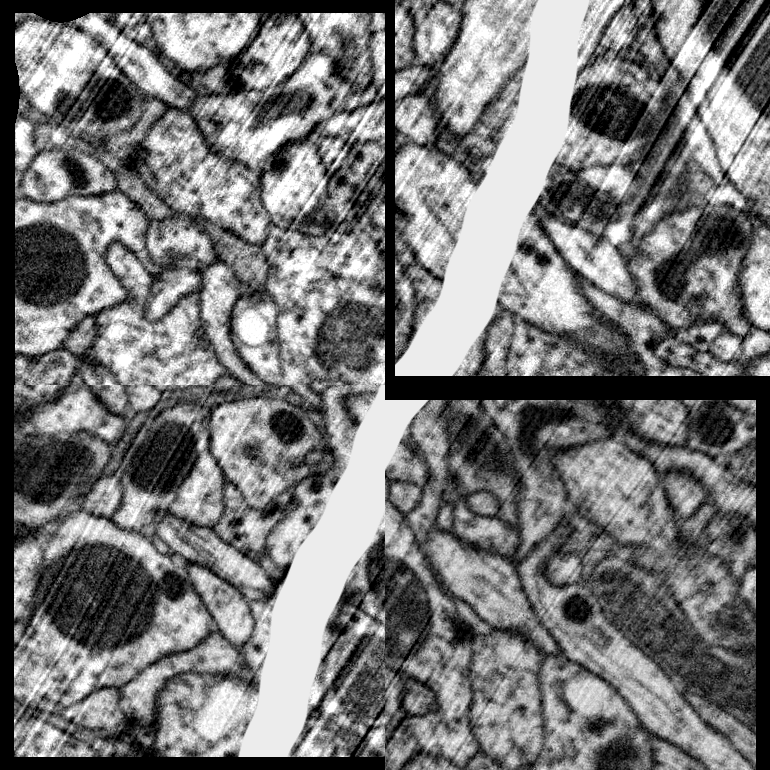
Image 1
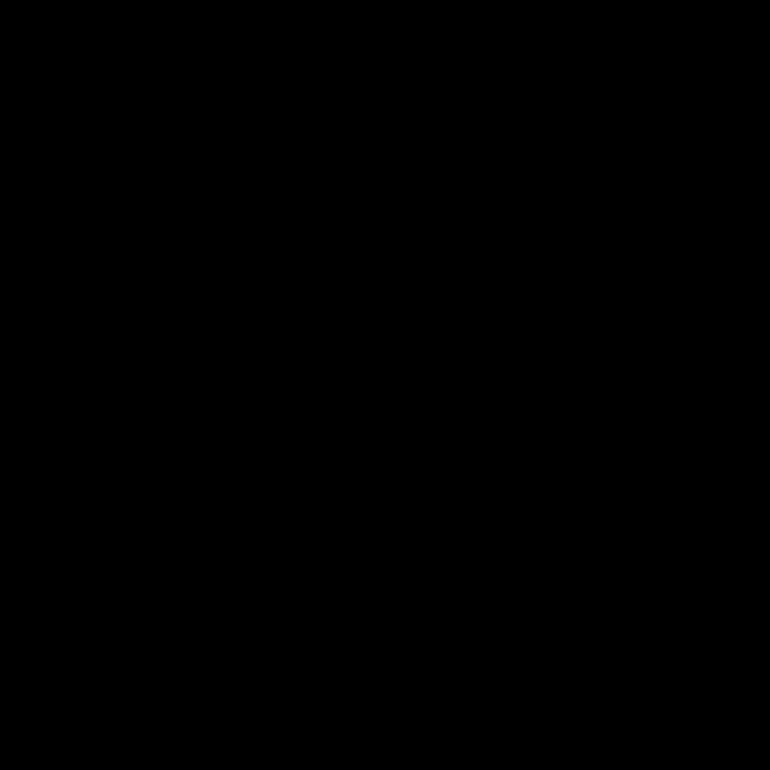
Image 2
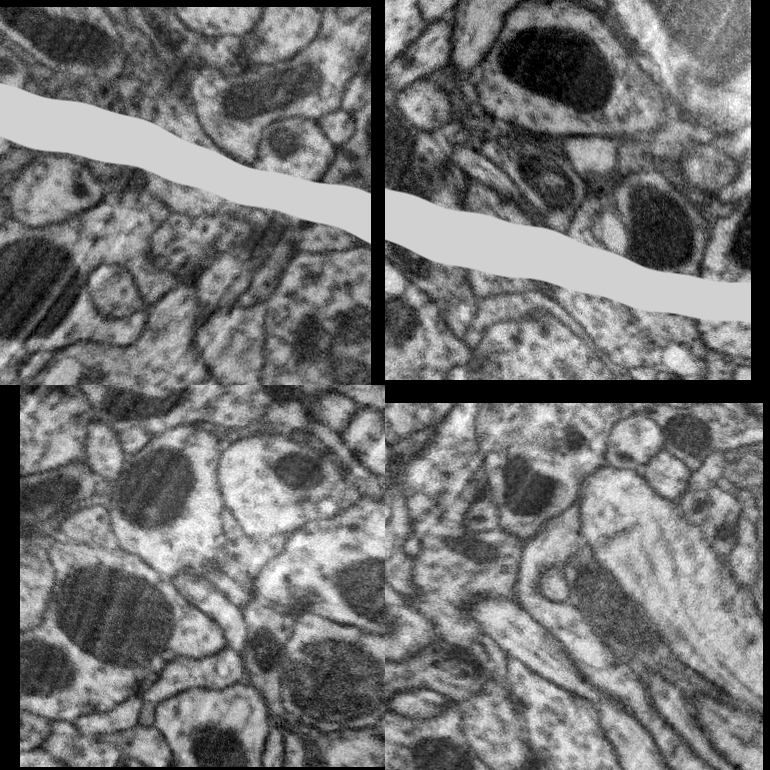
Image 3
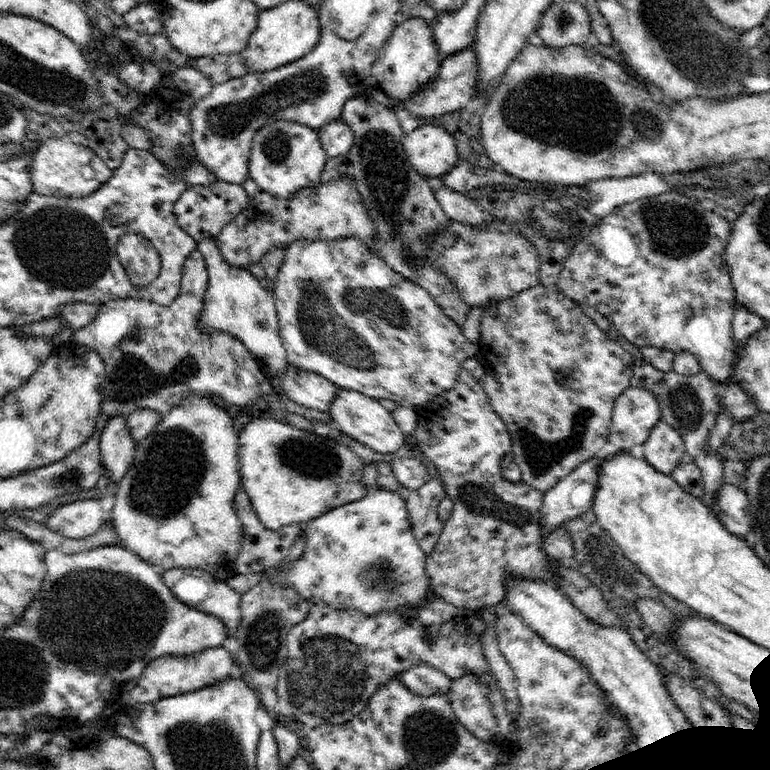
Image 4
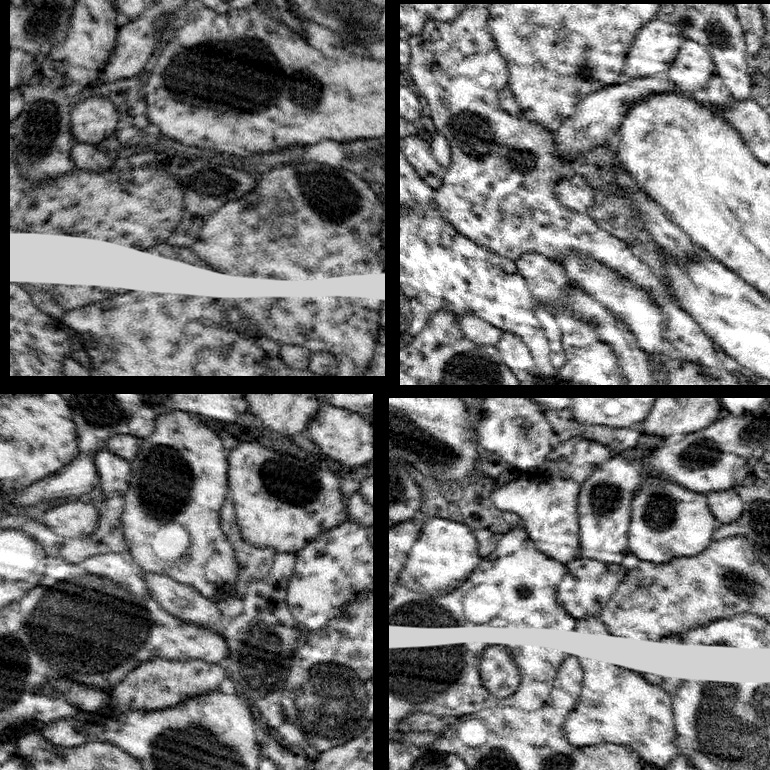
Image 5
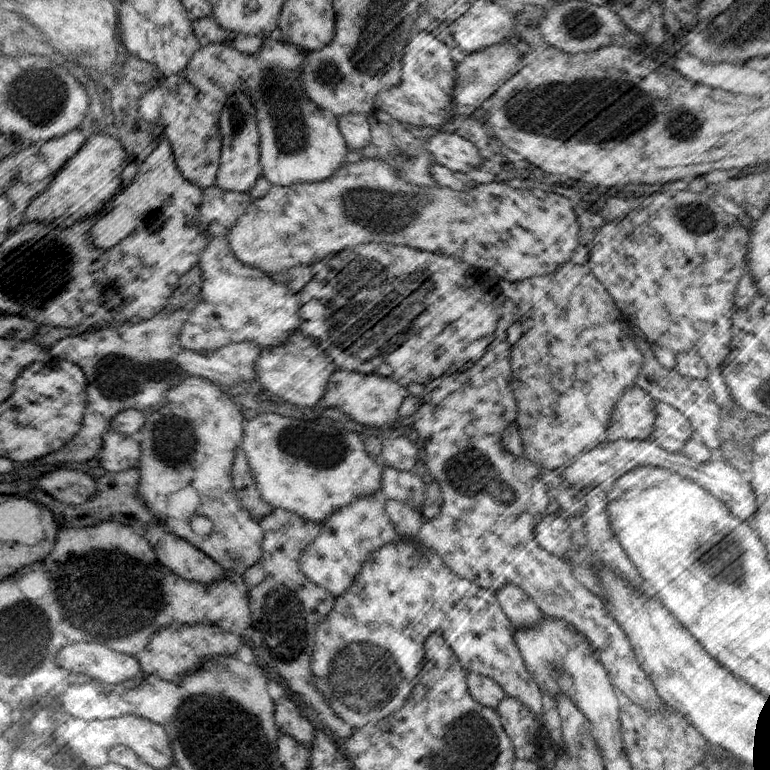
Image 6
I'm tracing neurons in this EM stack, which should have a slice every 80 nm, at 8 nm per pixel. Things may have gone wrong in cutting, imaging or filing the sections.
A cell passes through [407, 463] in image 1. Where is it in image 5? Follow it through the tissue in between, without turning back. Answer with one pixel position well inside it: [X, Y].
[342, 436]

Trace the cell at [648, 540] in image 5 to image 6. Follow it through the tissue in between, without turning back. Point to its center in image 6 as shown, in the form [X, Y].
[297, 141]

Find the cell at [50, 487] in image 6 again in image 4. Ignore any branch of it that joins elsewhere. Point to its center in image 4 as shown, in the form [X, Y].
[79, 520]

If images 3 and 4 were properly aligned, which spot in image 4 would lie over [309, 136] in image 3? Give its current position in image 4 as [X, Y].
[300, 148]

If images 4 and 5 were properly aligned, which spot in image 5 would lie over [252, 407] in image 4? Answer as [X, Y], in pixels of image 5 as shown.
[237, 432]

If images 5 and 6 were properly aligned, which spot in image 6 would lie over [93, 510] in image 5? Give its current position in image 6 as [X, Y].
[100, 479]

